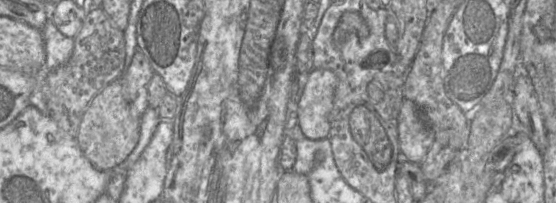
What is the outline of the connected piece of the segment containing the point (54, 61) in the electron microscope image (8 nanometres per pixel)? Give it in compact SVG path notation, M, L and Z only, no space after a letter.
M51 18L47 19L41 31L46 53L46 69L50 71L69 60L74 48L74 38L63 35Z

